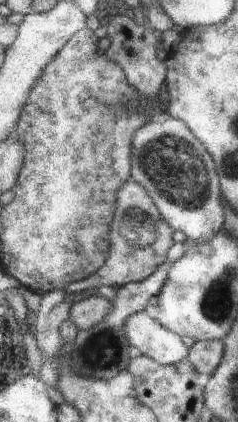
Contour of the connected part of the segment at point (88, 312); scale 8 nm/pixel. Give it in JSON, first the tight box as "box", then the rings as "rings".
{"box":[71,296,112,330],"rings":[[[93,296],[75,303],[71,308],[71,319],[80,330],[92,330],[106,321],[112,312],[112,302],[104,297]]]}

